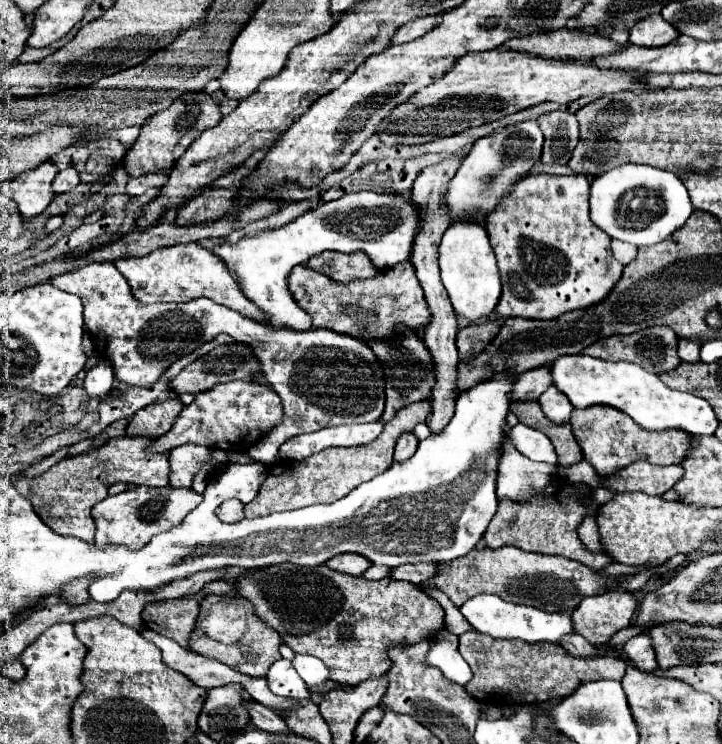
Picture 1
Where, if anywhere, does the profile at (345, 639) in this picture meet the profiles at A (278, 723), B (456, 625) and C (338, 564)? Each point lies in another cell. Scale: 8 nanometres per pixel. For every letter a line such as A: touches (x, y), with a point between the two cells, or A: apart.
A: apart
B: touches (439, 605)
C: touches (341, 571)

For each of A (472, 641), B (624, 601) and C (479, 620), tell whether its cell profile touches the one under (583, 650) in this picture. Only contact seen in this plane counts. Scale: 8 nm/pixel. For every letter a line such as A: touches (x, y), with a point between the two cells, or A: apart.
A: touches (575, 655)
B: touches (587, 640)
C: touches (565, 636)

